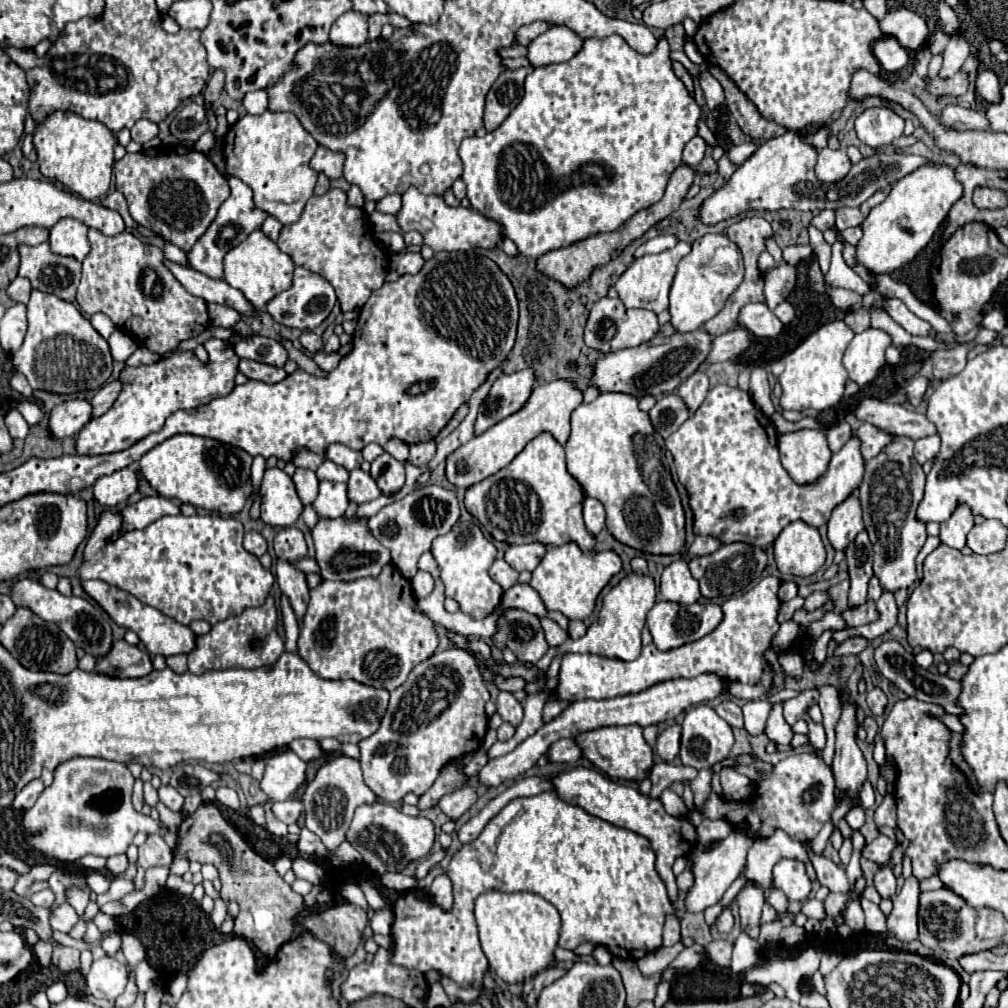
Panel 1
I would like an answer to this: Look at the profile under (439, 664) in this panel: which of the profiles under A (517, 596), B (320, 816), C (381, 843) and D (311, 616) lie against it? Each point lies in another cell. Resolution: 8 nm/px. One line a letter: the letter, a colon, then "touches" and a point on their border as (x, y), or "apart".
A: apart
B: touches (365, 781)
C: touches (387, 802)
D: touches (412, 668)

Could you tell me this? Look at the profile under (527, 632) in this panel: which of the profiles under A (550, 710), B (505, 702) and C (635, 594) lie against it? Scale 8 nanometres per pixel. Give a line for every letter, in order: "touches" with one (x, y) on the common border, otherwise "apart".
A: apart
B: apart
C: touches (542, 656)

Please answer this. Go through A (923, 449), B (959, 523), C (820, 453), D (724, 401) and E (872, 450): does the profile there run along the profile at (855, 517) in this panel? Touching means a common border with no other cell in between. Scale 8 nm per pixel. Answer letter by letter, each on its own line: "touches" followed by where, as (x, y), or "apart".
A: apart
B: apart
C: apart
D: touches (838, 504)
E: apart

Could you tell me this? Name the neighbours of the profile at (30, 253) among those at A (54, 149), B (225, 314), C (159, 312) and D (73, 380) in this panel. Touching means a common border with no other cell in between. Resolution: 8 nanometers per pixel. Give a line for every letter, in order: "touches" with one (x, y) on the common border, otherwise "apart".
A: apart
B: apart
C: touches (79, 281)
D: touches (52, 294)

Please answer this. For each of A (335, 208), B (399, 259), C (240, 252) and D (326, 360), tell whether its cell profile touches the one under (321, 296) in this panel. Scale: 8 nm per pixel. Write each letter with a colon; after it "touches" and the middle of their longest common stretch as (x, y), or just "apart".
A: touches (323, 278)
B: apart
C: touches (282, 290)
D: apart

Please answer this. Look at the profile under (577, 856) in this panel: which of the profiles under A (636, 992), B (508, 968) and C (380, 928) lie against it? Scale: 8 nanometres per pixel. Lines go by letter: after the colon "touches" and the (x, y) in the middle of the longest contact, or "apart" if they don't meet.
A: touches (625, 959)
B: touches (512, 892)
C: touches (393, 918)

